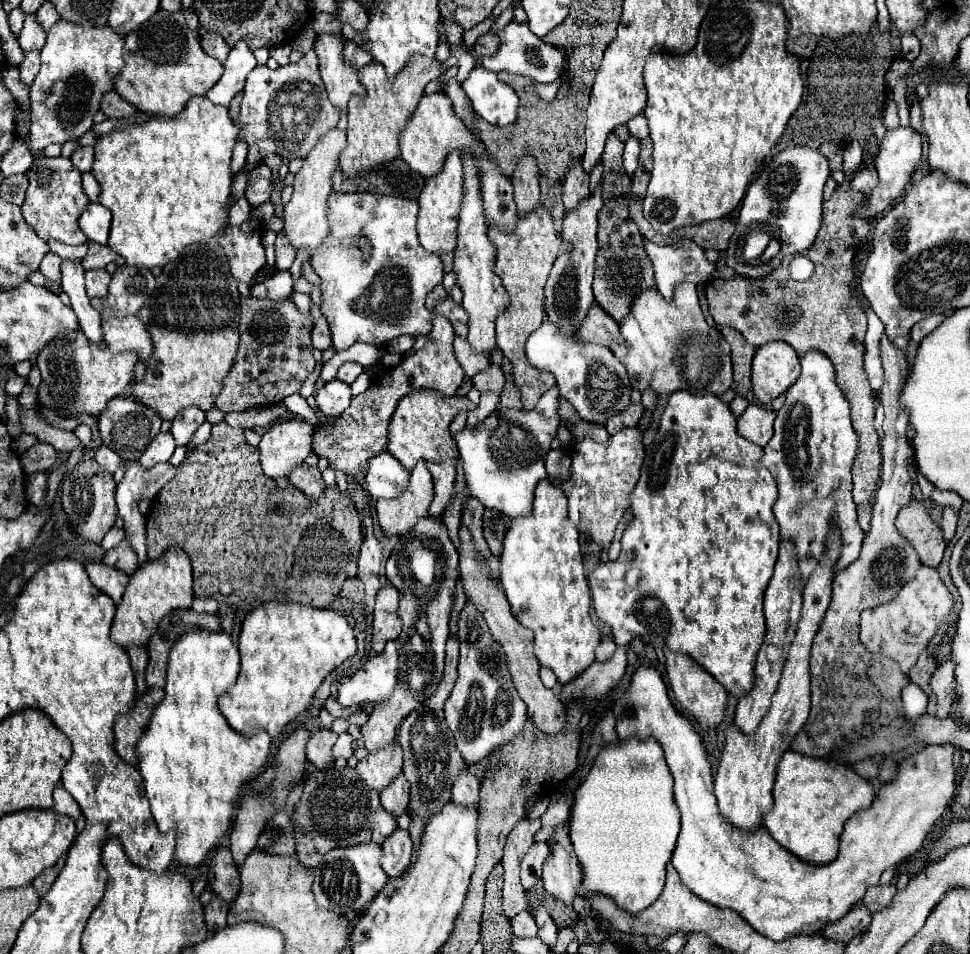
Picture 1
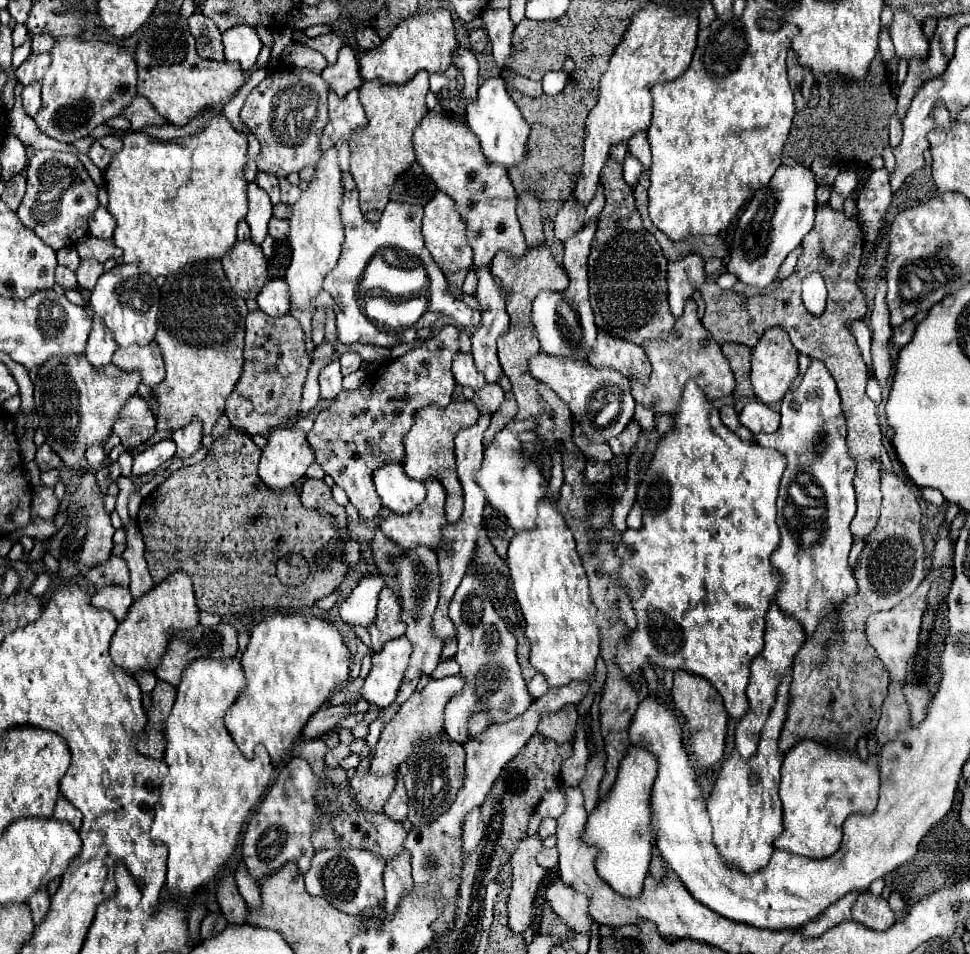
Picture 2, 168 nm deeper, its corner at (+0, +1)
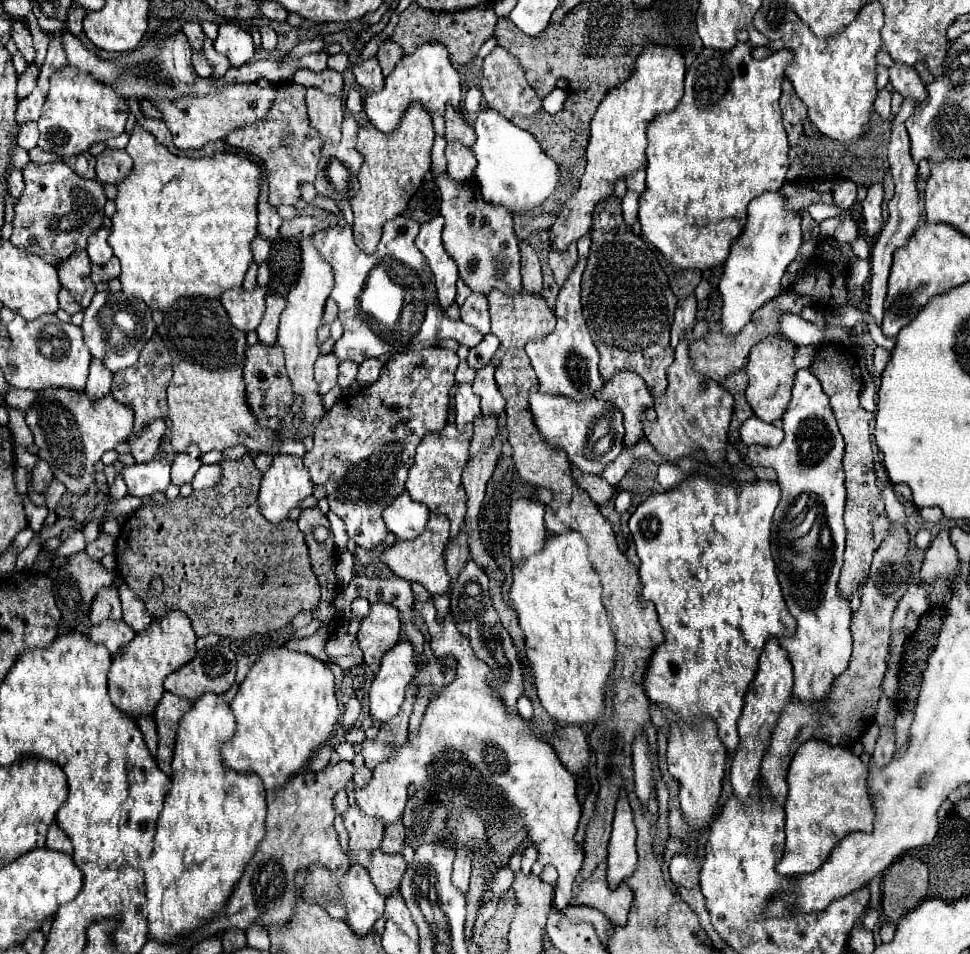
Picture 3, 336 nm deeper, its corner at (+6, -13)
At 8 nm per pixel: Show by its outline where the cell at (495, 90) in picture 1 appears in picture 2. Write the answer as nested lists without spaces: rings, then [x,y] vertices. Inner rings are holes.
[[[488,78],[480,86],[478,98],[470,102],[466,108],[466,122],[470,130],[474,132],[474,136],[478,138],[480,148],[490,162],[496,162],[504,168],[512,168],[526,158],[526,152],[528,152],[526,142],[530,136],[530,124],[524,120],[514,100],[508,96],[502,78]]]

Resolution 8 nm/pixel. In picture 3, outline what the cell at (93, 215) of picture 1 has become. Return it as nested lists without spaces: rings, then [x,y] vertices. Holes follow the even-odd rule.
[[[104,226],[90,234],[86,252],[88,252],[88,256],[94,264],[106,264],[112,258],[112,248],[108,244],[108,234],[110,234],[110,230],[104,228]]]

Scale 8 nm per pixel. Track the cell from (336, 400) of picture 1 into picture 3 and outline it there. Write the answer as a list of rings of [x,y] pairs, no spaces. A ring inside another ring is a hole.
[[[326,354],[326,356],[320,356],[316,360],[316,382],[318,382],[318,394],[324,396],[328,394],[334,386],[336,386],[336,376],[338,376],[338,360],[334,354]]]

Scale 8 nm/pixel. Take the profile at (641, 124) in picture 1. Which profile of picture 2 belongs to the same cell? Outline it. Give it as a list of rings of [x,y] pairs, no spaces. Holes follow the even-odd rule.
[[[640,132],[636,136],[632,136],[628,140],[628,152],[632,156],[636,156],[644,168],[650,168],[650,162],[652,162],[652,156],[650,156],[650,146],[648,146],[648,138],[646,138],[646,132]]]

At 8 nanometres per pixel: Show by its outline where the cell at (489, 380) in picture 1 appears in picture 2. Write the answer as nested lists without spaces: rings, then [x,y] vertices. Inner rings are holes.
[[[486,384],[478,392],[474,392],[472,402],[478,406],[480,414],[494,414],[504,402],[504,390],[500,384]]]

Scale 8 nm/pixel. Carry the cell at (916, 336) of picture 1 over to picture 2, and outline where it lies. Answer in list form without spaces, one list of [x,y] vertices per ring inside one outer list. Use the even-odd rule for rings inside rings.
[[[908,320],[908,322],[904,322],[902,326],[898,326],[898,328],[894,328],[892,330],[892,338],[890,338],[890,342],[894,344],[894,346],[898,346],[898,348],[902,348],[910,338],[912,338],[912,334],[914,334],[914,322],[912,320]]]

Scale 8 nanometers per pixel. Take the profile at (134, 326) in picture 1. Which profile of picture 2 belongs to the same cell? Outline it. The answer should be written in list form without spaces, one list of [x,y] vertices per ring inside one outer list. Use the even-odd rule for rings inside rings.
[[[150,342],[146,346],[118,348],[112,362],[122,372],[140,372],[142,382],[150,388],[158,386],[166,376],[162,352],[160,352],[160,346],[156,342]]]

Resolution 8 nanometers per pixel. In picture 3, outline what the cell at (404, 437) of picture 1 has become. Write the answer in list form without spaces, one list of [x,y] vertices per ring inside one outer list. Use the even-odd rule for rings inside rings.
[[[446,424],[440,432],[428,432],[416,448],[416,464],[410,466],[405,488],[416,502],[426,504],[432,512],[446,514],[450,520],[450,538],[454,538],[466,516],[466,492],[462,486],[462,470],[468,462],[468,448],[473,437],[473,425],[458,432],[456,424]]]

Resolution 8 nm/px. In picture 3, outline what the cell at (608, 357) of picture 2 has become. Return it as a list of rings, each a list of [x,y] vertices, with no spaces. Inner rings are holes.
[[[616,372],[610,380],[604,380],[602,388],[596,392],[598,398],[612,400],[624,414],[624,444],[632,446],[636,444],[644,432],[642,422],[654,420],[654,400],[650,396],[650,390],[646,388],[646,382],[636,372]]]

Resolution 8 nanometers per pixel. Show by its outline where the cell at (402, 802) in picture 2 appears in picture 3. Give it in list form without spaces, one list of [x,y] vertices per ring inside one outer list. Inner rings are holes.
[[[398,820],[398,824],[390,824],[390,828],[384,830],[384,840],[382,840],[382,850],[390,854],[398,854],[404,846],[404,824]]]

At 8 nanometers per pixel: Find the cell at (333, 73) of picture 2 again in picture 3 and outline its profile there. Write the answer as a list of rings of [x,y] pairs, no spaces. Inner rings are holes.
[[[308,88],[306,106],[310,122],[320,132],[322,140],[340,142],[340,124],[344,116],[342,96],[326,94],[320,88]]]

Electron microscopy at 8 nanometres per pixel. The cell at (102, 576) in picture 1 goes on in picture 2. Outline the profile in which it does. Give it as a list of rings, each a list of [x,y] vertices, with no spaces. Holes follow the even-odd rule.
[[[108,586],[92,596],[92,606],[100,610],[108,610],[118,622],[122,622],[128,608],[132,606],[132,596],[124,586]]]

